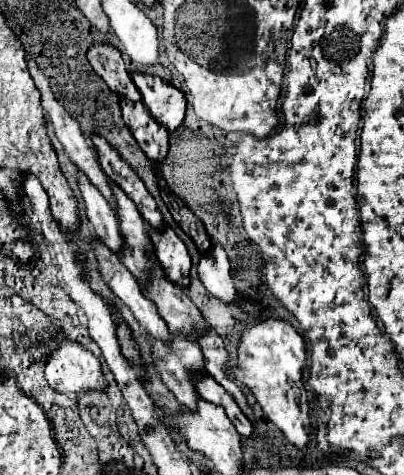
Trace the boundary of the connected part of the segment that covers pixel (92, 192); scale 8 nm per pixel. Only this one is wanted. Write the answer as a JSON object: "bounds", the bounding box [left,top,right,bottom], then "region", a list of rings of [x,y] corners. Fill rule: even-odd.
{"bounds":[76,171,122,253],"region":[[[76,171],[78,187],[82,191],[82,199],[86,205],[86,217],[94,225],[96,235],[114,251],[118,253],[122,247],[122,235],[118,231],[118,217],[116,211],[102,199],[102,193],[82,175],[82,171]]]}

